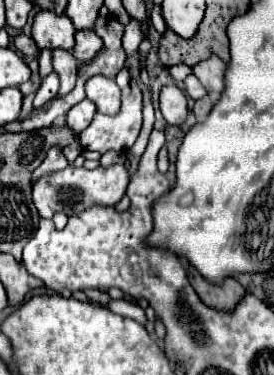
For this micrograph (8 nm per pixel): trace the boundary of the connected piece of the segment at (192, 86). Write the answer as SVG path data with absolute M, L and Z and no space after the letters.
M188 75L184 79L184 87L186 87L186 93L192 97L192 99L200 99L206 95L206 89L200 85L200 81L194 77L194 75Z

